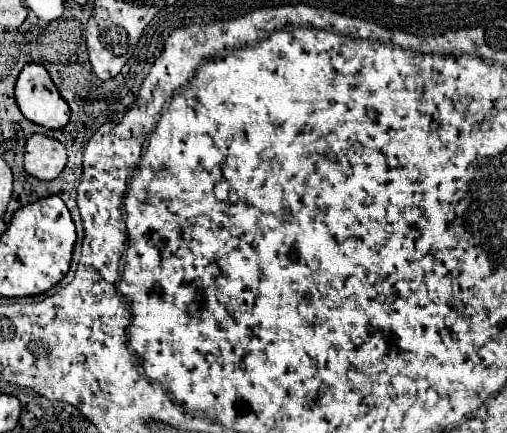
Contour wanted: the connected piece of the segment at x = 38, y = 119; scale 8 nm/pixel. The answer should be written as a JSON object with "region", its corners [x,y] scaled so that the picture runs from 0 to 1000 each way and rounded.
{"region":[[[51,148],[32,189],[32,236],[43,263],[95,300],[126,296],[138,277],[138,245],[79,148]]]}

